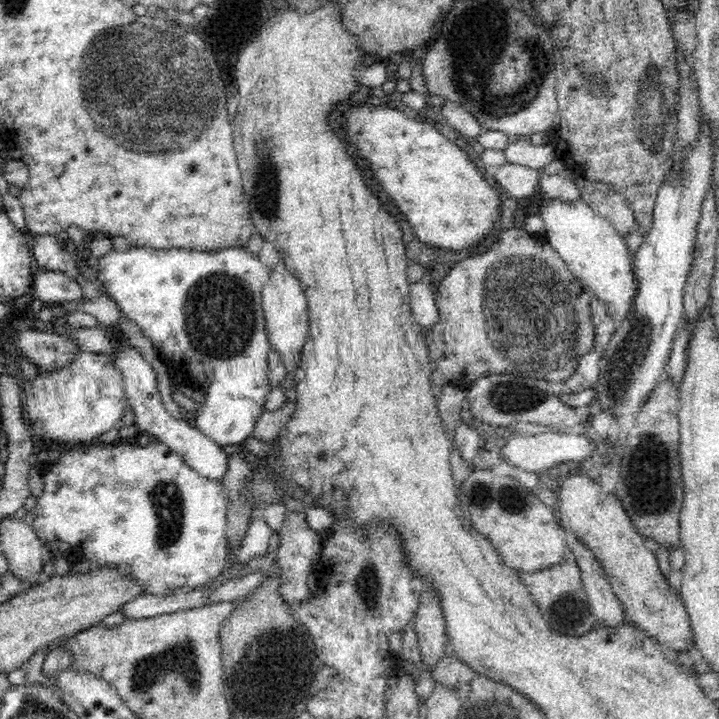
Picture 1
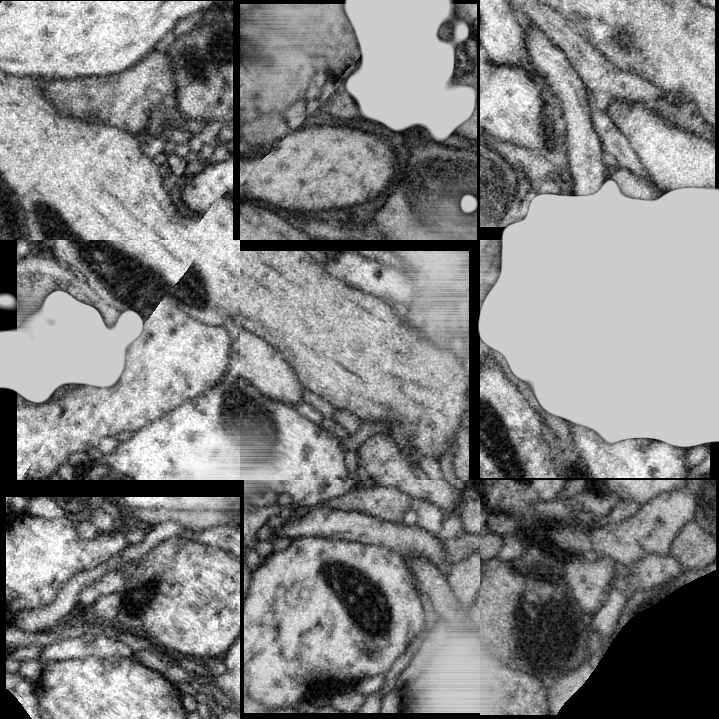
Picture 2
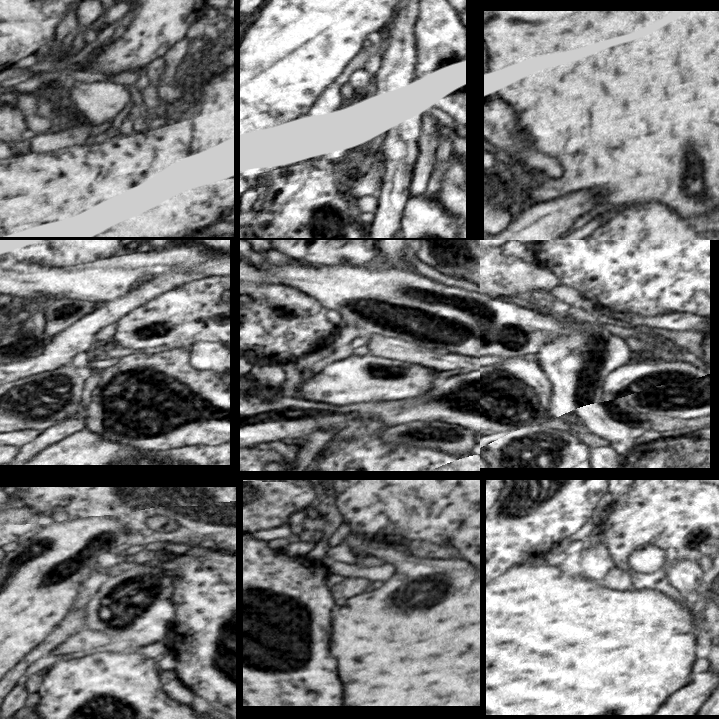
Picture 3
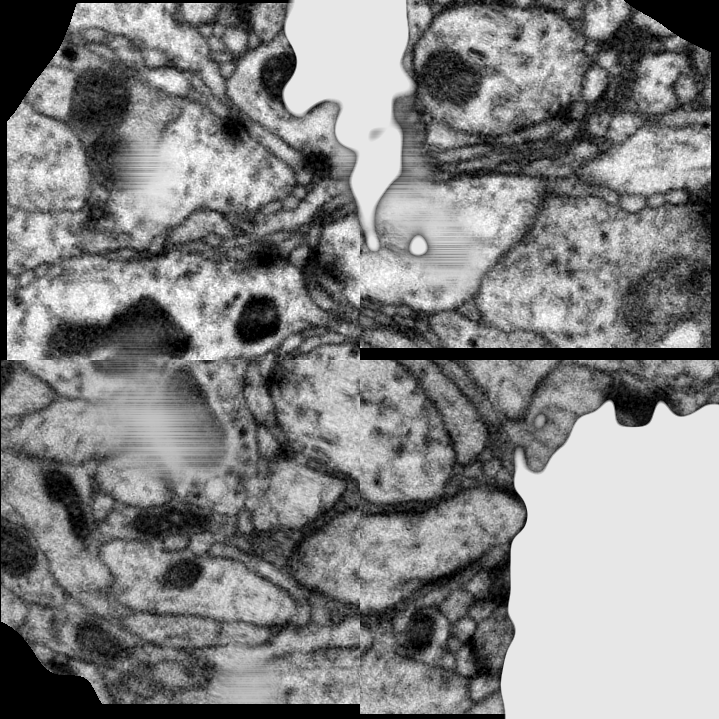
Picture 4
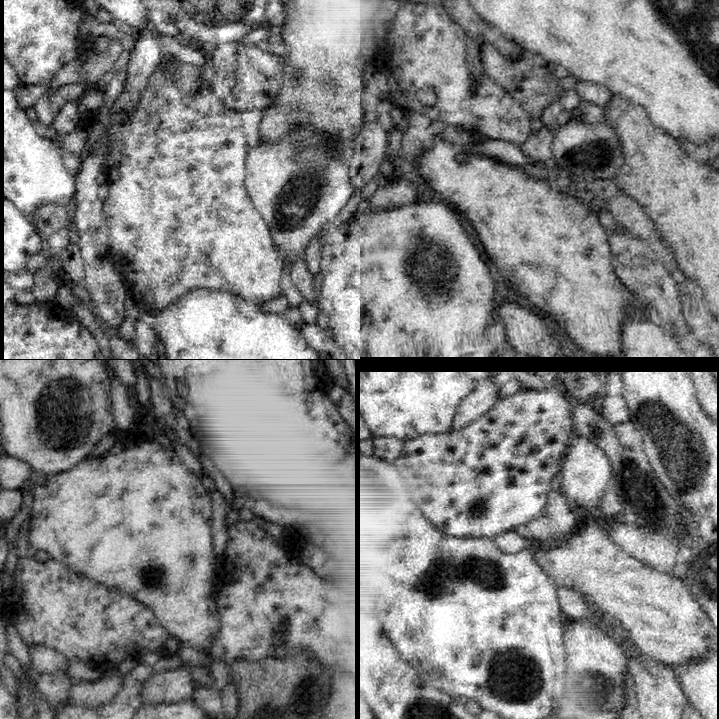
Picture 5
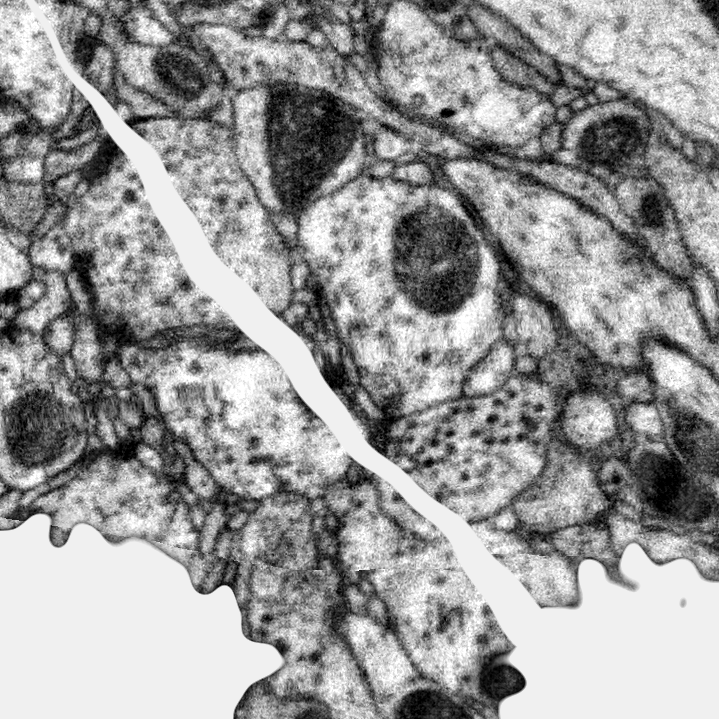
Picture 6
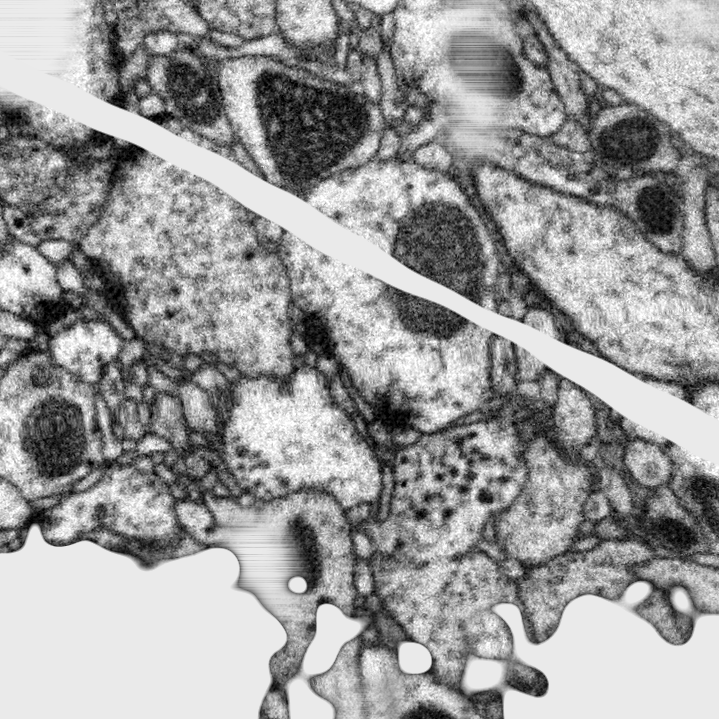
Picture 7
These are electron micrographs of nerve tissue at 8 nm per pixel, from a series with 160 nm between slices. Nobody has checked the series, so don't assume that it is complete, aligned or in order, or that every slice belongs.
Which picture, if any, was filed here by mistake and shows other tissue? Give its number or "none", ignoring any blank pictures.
3

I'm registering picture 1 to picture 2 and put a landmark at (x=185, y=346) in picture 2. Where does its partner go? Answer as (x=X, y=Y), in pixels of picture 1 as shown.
(x=222, y=214)

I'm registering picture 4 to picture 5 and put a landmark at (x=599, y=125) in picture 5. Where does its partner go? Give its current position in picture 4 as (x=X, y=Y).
(x=434, y=679)

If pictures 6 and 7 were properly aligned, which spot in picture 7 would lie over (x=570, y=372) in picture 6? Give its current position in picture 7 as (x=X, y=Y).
(x=562, y=398)

